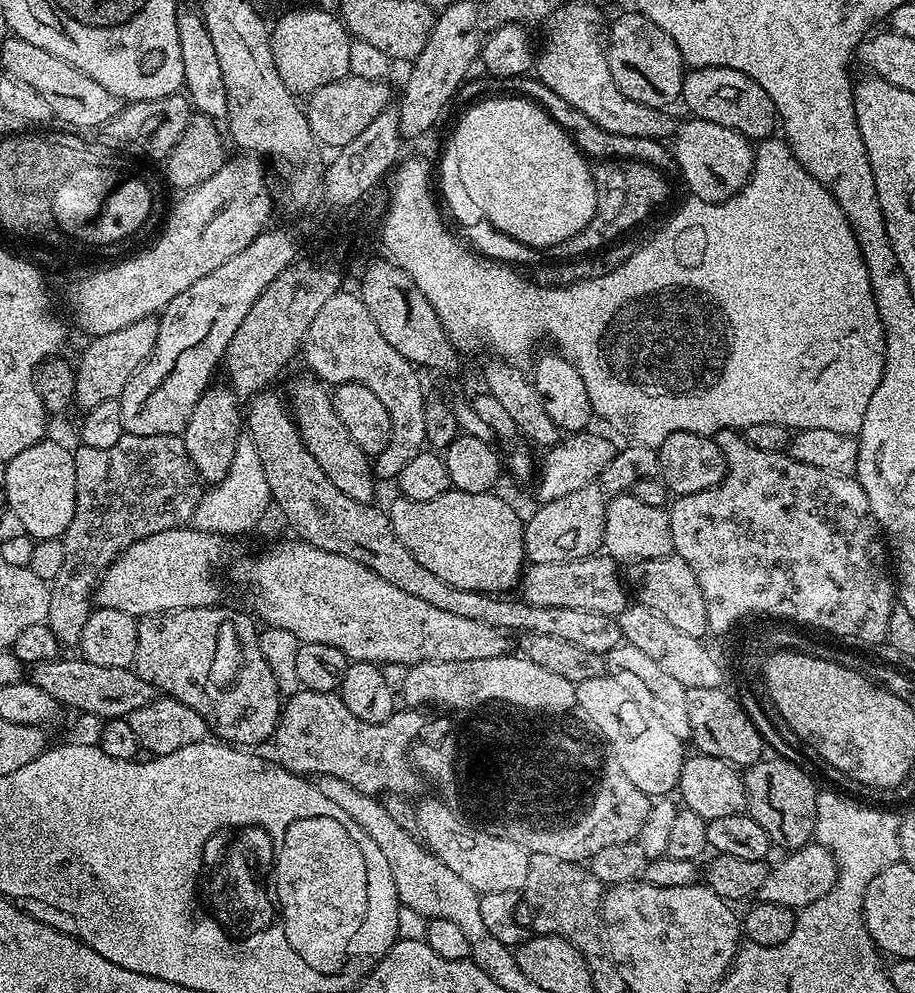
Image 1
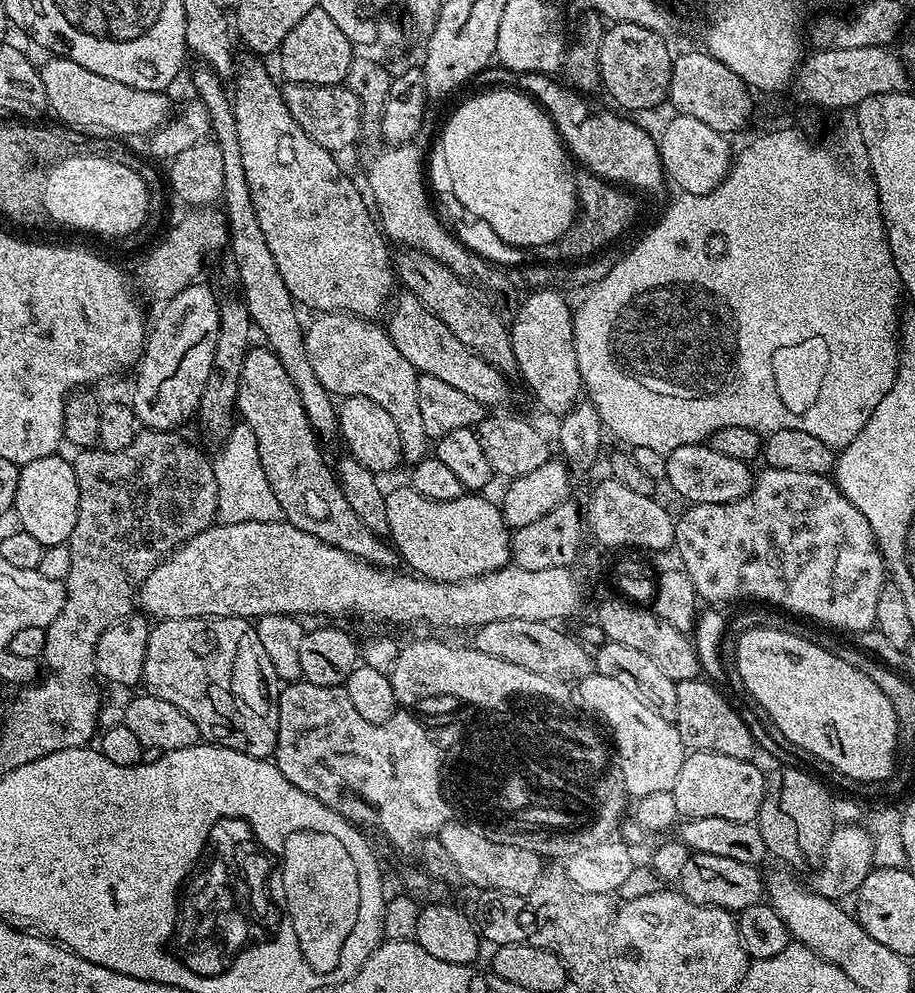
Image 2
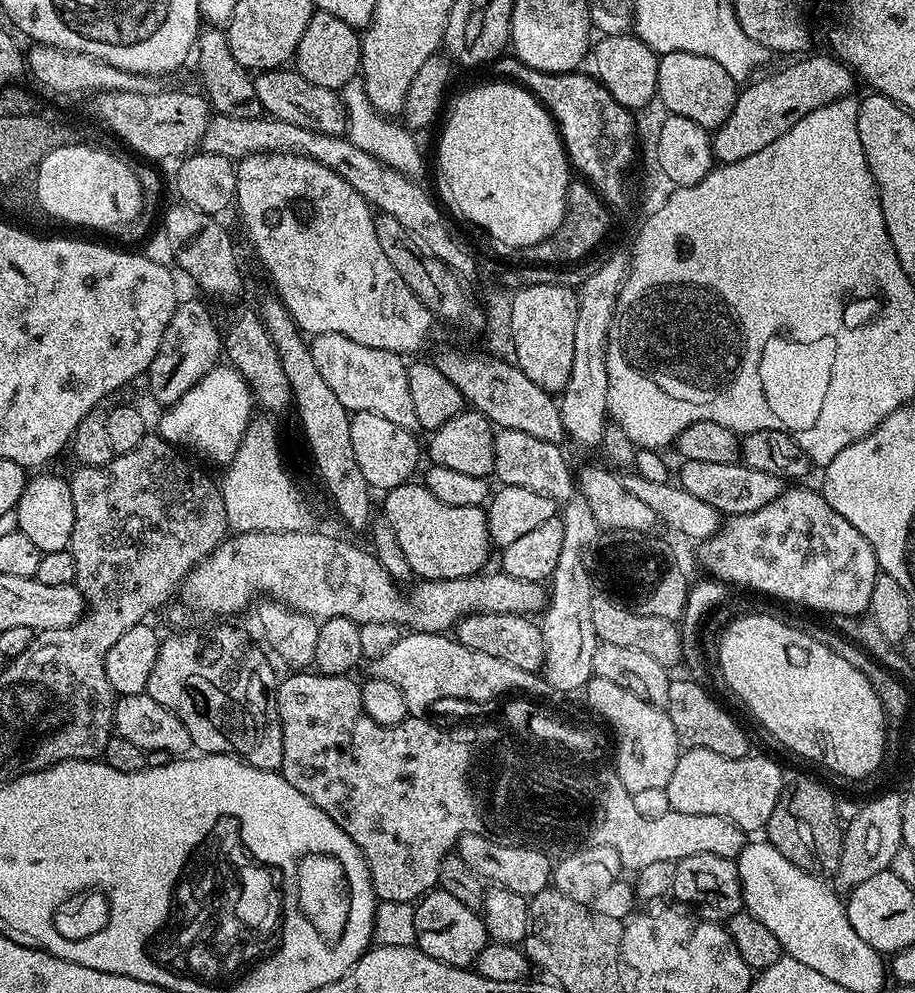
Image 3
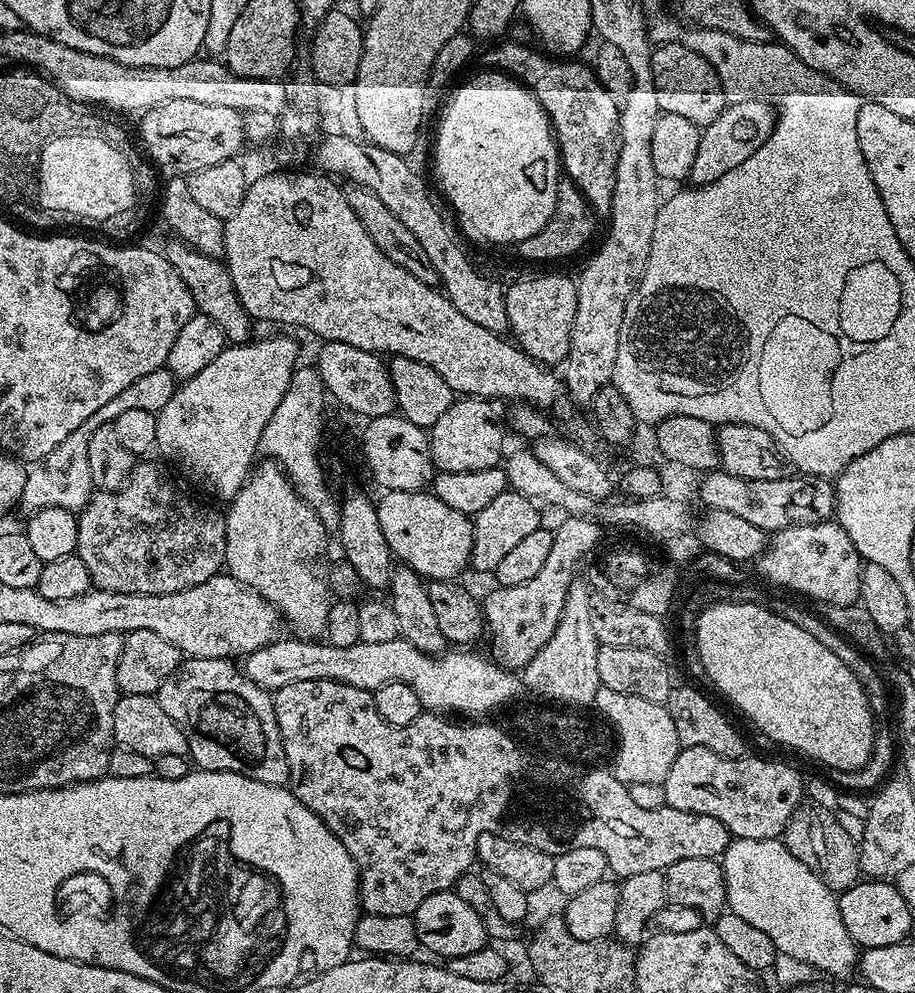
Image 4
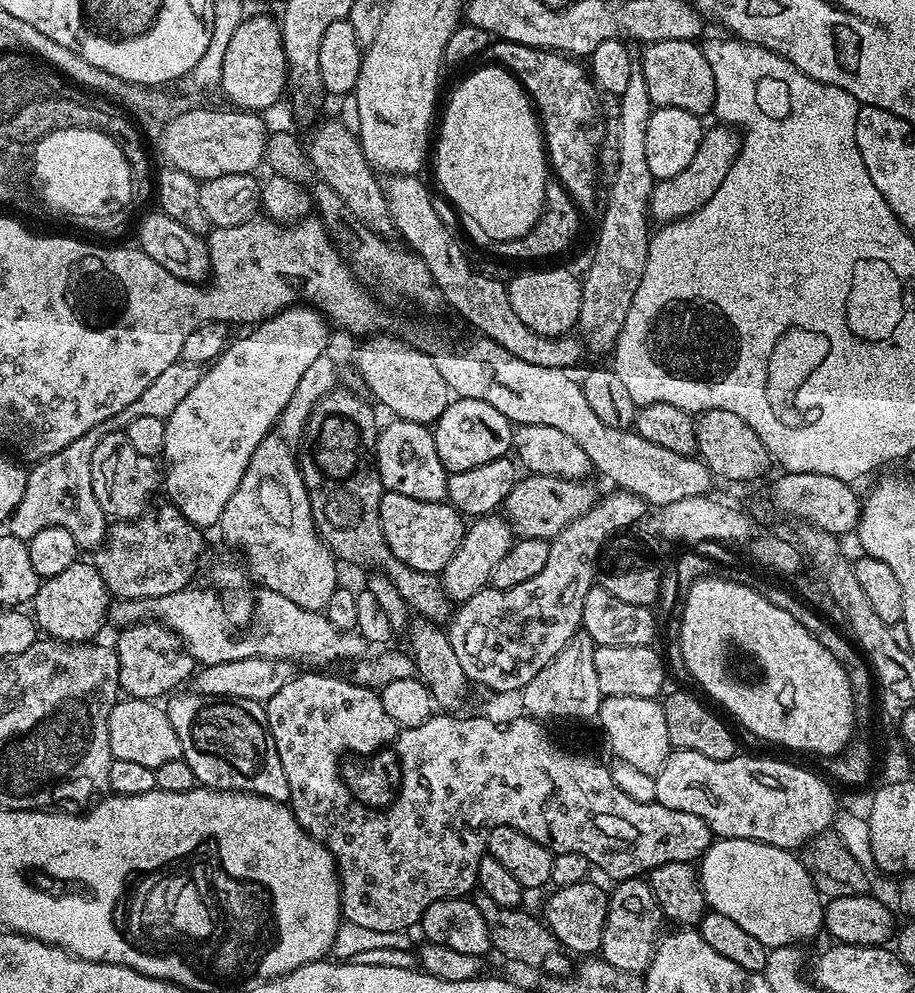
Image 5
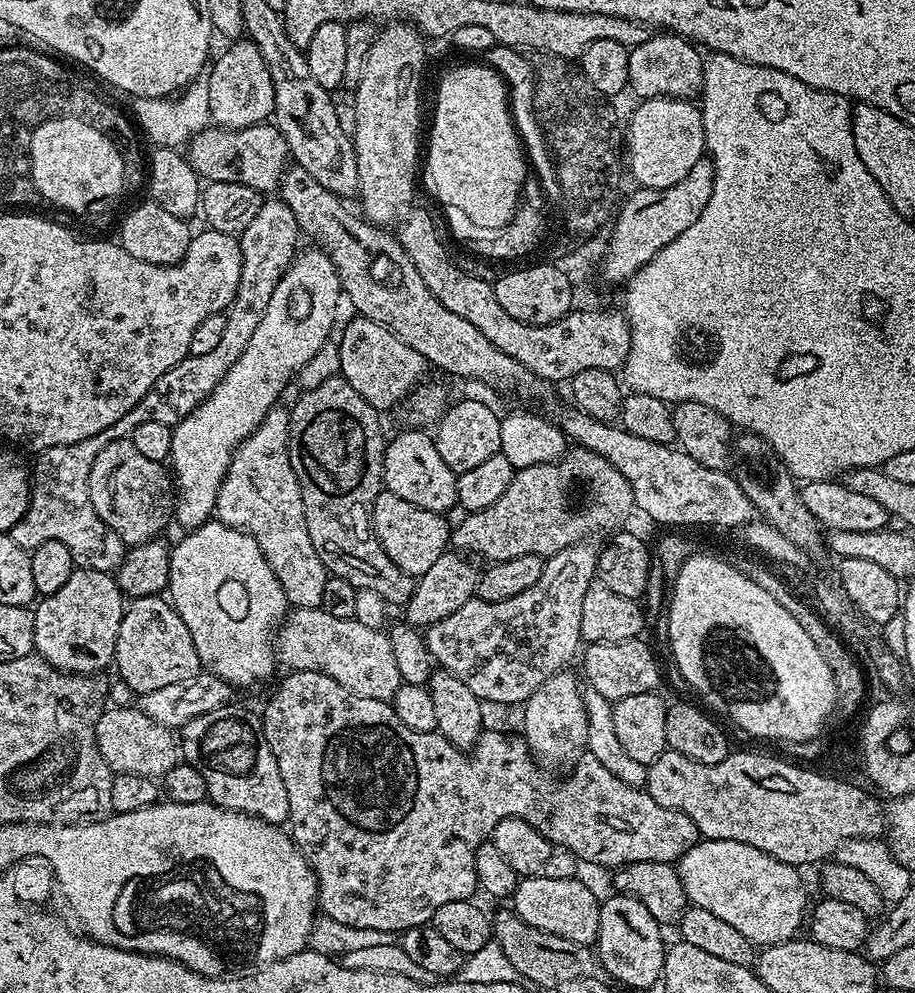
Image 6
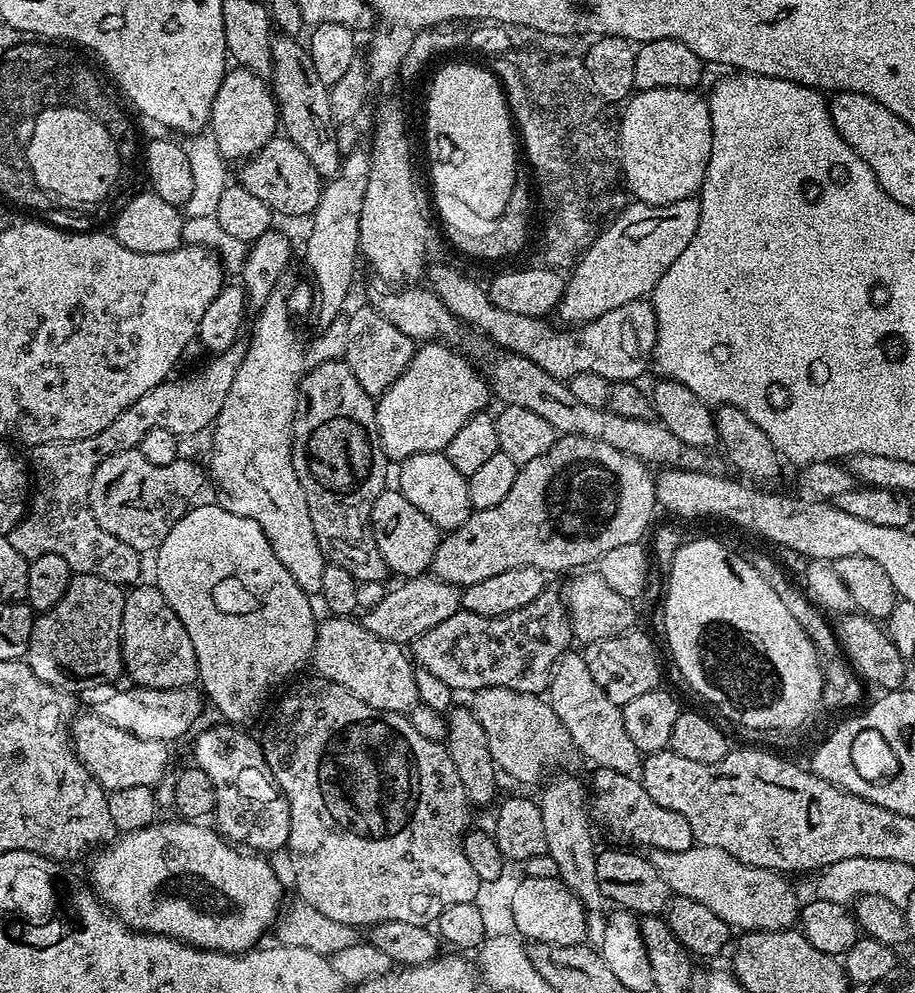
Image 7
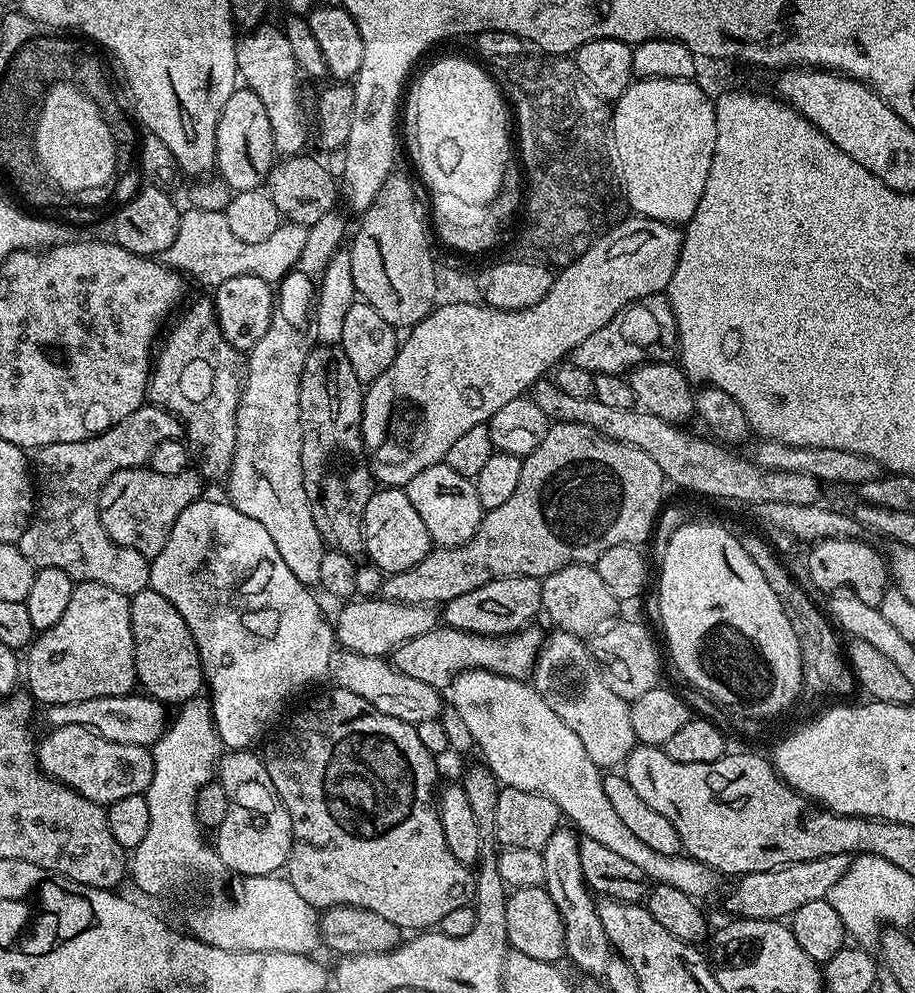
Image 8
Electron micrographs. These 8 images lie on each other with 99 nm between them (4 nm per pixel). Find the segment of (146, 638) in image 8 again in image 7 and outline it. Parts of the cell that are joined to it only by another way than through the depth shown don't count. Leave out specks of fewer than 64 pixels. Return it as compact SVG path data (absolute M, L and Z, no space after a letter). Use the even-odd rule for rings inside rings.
M137 583L127 589L122 610L120 649L124 672L141 688L187 688L197 683L198 658L186 626L170 610L166 598L151 583Z

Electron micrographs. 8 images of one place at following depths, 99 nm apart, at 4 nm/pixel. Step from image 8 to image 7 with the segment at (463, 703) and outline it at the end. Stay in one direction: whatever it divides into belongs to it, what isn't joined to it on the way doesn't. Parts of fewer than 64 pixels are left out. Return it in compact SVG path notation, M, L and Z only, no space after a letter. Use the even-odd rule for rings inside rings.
M483 688L471 697L472 713L482 724L489 739L490 754L501 773L513 776L520 784L532 784L545 779L544 771L552 767L559 757L573 755L572 739L554 714L547 699L531 692ZM703 846L673 852L654 848L647 853L647 858L654 866L654 870L662 874L669 893L694 898L694 902L702 902L706 910L714 910L714 914L718 914L718 918L725 920L733 929L740 928L739 930L744 932L769 932L779 928L790 928L797 923L796 892L784 881L787 879L781 873L774 872L771 868L755 868L738 862L730 854L726 854L726 850Z

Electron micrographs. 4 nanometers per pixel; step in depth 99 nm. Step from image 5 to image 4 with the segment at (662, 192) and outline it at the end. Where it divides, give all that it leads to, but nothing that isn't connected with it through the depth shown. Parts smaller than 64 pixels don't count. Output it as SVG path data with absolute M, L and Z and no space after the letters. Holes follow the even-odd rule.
M747 100L742 104L728 104L714 122L703 125L698 142L698 158L694 158L691 179L697 185L713 184L718 178L730 174L738 166L748 164L751 156L763 144L767 145L776 129L777 115L771 103Z

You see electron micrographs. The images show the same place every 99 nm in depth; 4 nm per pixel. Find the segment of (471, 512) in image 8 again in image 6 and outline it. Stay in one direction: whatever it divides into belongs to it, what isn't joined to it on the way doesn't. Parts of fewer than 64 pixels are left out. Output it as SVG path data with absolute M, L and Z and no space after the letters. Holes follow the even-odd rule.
M412 430L416 432L400 432L396 437L387 441L384 450L384 483L383 487L387 491L393 492L398 498L406 498L406 502L414 502L414 506L422 506L422 510L430 510L431 512L439 512L448 514L453 507L457 507L456 498L456 477L457 473L450 470L450 466L446 466L446 462L442 462L442 454L438 454L435 439L431 435L428 436L424 430Z

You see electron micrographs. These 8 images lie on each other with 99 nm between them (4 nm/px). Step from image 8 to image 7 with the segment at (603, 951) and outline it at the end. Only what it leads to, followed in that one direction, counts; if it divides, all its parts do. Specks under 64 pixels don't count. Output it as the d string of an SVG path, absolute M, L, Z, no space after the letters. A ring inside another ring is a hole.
M560 772L550 780L543 785L544 793L538 796L542 810L542 826L546 826L547 853L558 864L559 879L563 880L564 885L584 904L584 911L588 913L588 940L599 946L602 936L606 934L608 917L604 895L598 890L598 874L594 874L598 845L592 841L592 828L588 825L587 814L584 813L586 790L585 787L583 790L579 780L568 772Z

